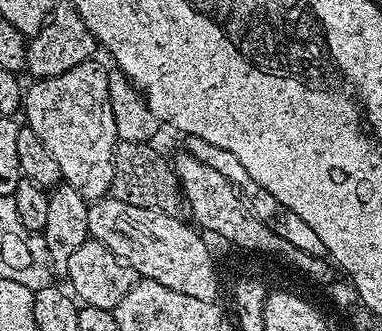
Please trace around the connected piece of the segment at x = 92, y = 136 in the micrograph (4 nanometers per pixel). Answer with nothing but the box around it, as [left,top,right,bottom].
[24,75,120,200]

